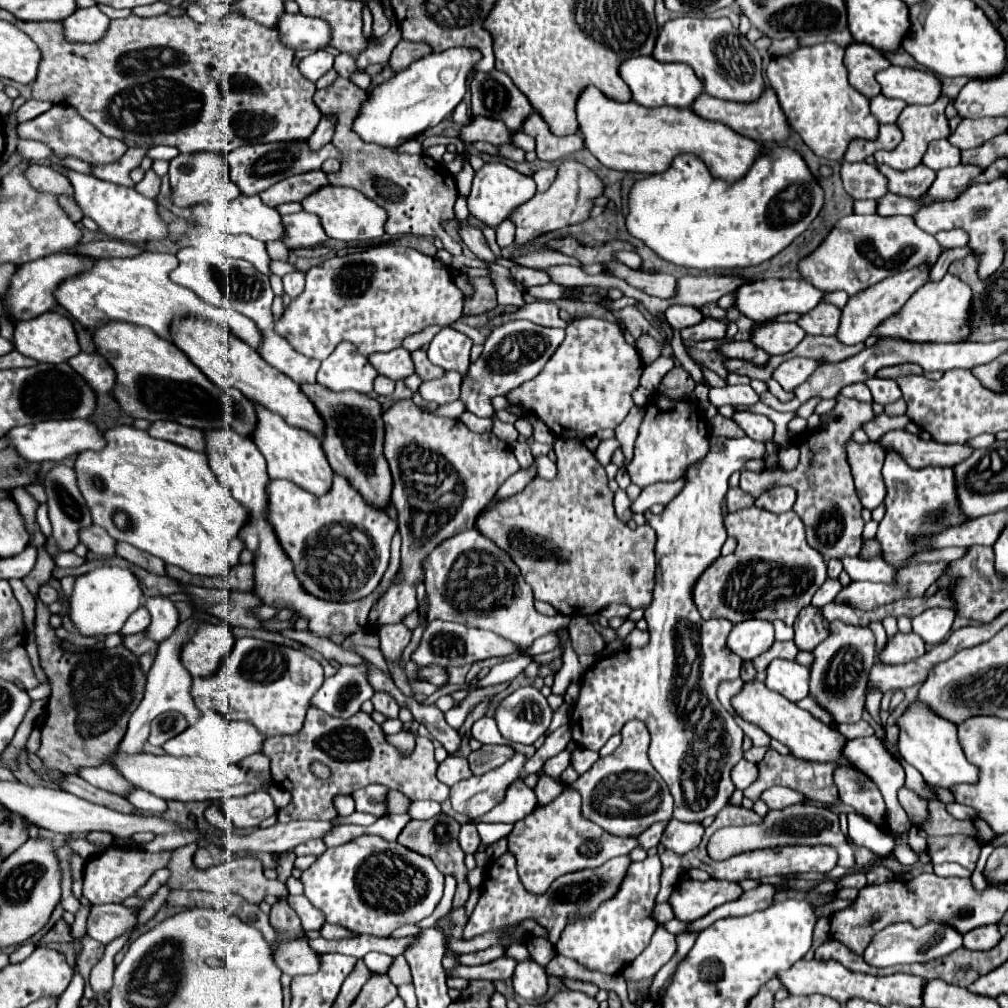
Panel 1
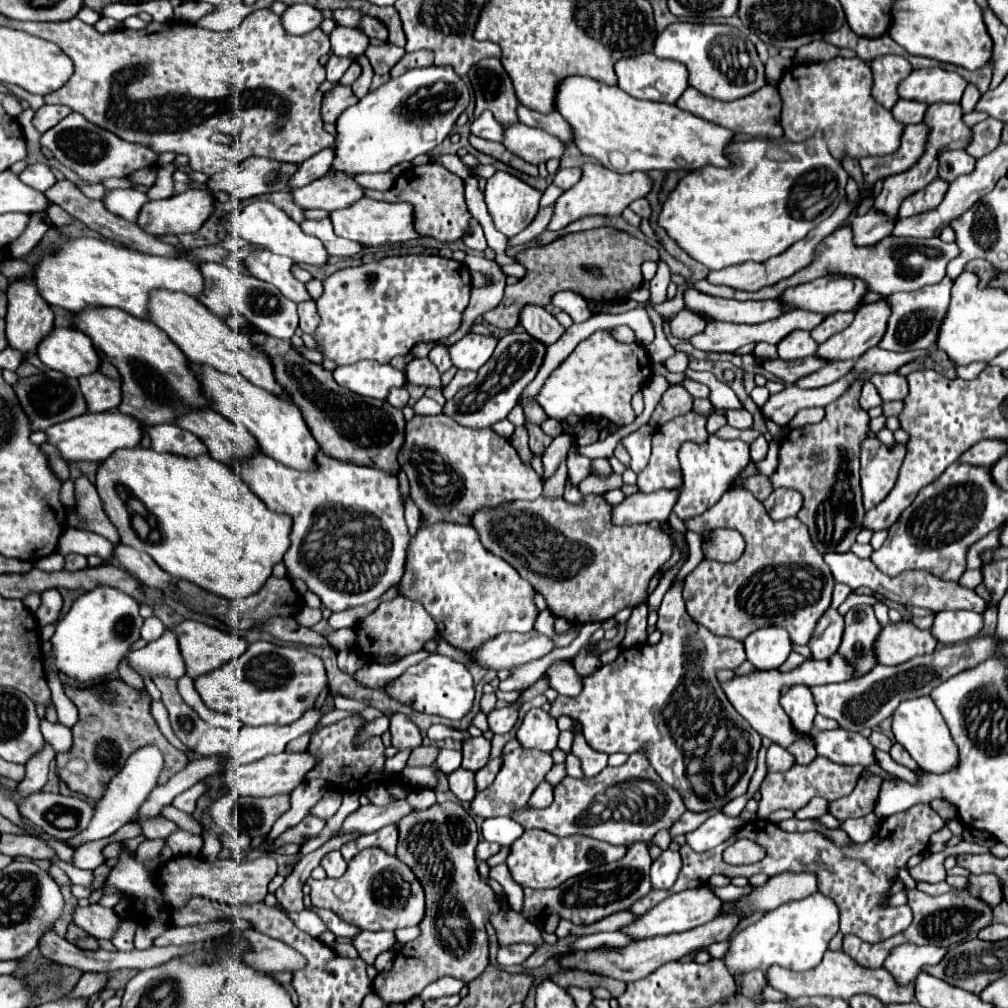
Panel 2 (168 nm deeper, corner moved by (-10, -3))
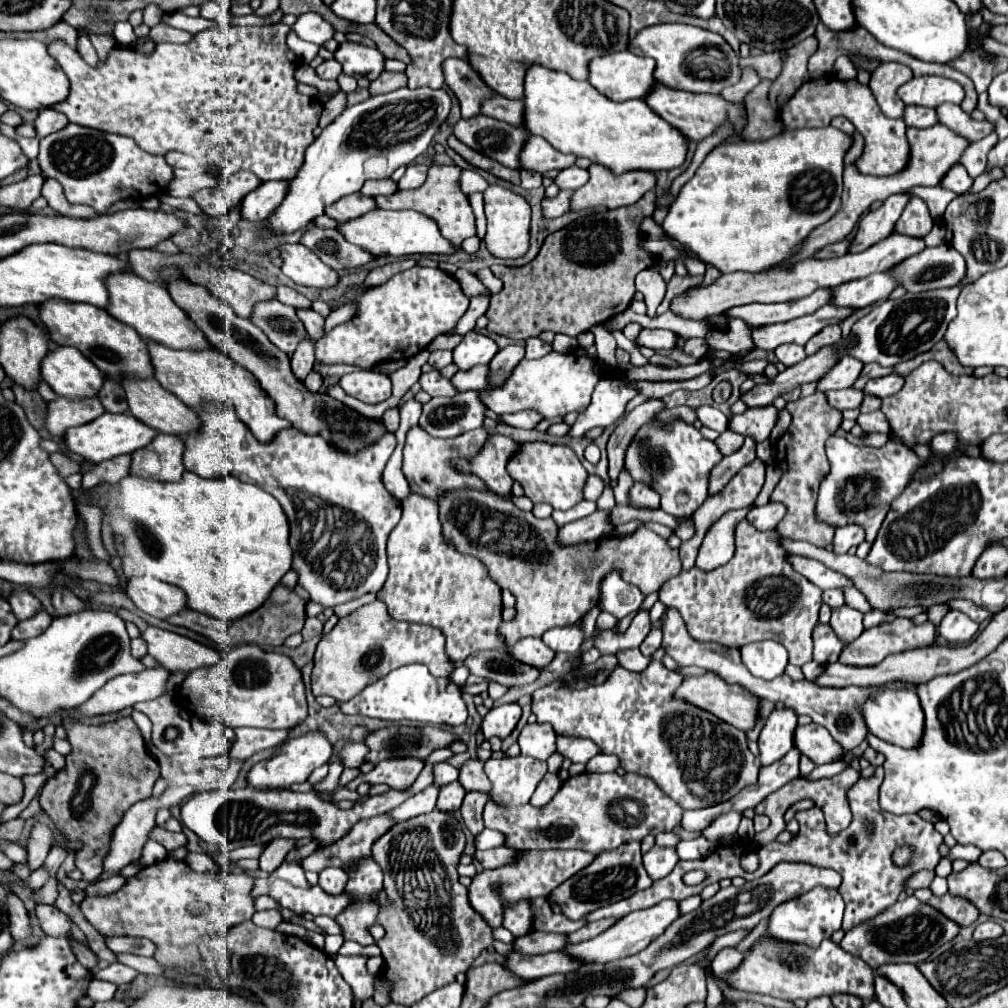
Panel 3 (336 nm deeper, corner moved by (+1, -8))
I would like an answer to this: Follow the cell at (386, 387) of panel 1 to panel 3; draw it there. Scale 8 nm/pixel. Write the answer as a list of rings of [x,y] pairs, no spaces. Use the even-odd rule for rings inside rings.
[[[388,409],[386,413],[384,413],[384,427],[386,427],[386,431],[388,433],[396,433],[396,429],[398,429],[398,423],[400,423],[400,415],[398,415],[398,409]]]

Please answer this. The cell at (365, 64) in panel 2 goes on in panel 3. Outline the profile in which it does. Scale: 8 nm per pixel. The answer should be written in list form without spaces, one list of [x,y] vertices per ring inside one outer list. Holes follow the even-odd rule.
[[[339,91],[326,102],[319,119],[319,126],[323,129],[328,126],[346,108],[346,94]]]

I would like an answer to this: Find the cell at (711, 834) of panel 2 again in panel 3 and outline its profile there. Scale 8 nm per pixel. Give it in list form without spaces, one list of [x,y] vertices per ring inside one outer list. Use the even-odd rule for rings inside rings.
[[[728,811],[726,815],[718,817],[710,827],[706,827],[706,829],[702,831],[702,835],[704,835],[708,841],[716,843],[718,839],[722,839],[722,837],[726,837],[726,835],[734,835],[736,829],[738,829],[738,825],[740,825],[740,819],[742,819],[742,813],[740,813],[740,811]]]

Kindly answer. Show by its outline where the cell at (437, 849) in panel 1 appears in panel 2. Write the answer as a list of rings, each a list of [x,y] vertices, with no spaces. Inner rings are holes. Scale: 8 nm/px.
[[[459,802],[433,804],[427,810],[409,814],[409,818],[401,818],[397,826],[397,856],[415,872],[421,884],[425,882],[427,912],[419,924],[421,936],[405,944],[395,956],[391,972],[381,972],[373,980],[373,992],[385,1004],[405,1004],[441,976],[453,976],[465,984],[477,978],[489,964],[485,920],[491,912],[497,912],[495,892],[477,872],[475,820]]]

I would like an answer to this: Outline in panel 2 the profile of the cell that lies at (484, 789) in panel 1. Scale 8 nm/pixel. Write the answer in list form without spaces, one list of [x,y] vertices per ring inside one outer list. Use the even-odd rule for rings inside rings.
[[[517,748],[511,754],[503,756],[503,766],[491,786],[485,790],[477,792],[473,802],[471,802],[471,812],[481,816],[481,818],[497,818],[497,816],[509,816],[511,812],[519,810],[525,806],[533,790],[537,788],[539,782],[543,782],[545,774],[551,770],[553,760],[549,752],[539,752],[539,750],[525,750]]]

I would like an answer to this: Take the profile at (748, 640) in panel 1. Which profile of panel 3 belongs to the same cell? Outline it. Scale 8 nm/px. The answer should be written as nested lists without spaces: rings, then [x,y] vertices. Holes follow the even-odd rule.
[[[776,641],[748,643],[742,647],[742,661],[754,677],[770,681],[784,675],[788,665],[788,651]]]

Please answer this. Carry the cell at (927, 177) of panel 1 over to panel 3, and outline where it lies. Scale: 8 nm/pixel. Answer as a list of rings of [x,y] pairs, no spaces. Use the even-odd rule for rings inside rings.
[[[912,197],[908,201],[908,205],[904,207],[904,213],[896,221],[894,233],[908,235],[908,237],[926,237],[930,233],[932,225],[934,225],[934,221],[928,213],[926,203],[918,197]]]

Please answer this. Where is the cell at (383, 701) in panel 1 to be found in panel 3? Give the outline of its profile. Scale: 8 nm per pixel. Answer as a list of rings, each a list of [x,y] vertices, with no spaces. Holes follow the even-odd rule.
[[[390,759],[390,761],[382,761],[370,773],[361,773],[356,779],[349,782],[346,787],[356,791],[361,783],[386,783],[390,789],[408,791],[410,785],[420,775],[422,767],[424,767],[424,763],[420,763],[416,759]]]

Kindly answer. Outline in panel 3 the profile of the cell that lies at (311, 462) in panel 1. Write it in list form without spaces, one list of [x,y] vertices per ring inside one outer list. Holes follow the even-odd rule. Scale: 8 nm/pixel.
[[[150,341],[146,343],[148,343],[152,367],[154,367],[154,377],[160,381],[164,389],[174,393],[188,407],[196,407],[206,401],[234,405],[240,421],[246,423],[254,433],[254,437],[262,443],[272,441],[272,437],[280,429],[290,427],[286,419],[280,419],[276,415],[274,401],[266,395],[266,391],[262,391],[254,375],[250,375],[250,371],[246,371],[244,367],[236,365],[228,355],[222,355],[218,349],[212,347],[202,351],[178,351],[178,349],[162,347],[158,343],[150,343]]]

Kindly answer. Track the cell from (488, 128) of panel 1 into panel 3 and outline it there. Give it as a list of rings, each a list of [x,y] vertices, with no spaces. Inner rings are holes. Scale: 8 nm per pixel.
[[[530,135],[524,149],[522,149],[522,155],[520,155],[520,161],[526,169],[530,171],[536,171],[536,173],[544,173],[544,171],[562,171],[570,165],[576,163],[576,155],[566,155],[566,153],[560,153],[560,151],[554,151],[554,147],[550,147],[550,143],[546,143],[546,139],[538,139],[536,135]]]

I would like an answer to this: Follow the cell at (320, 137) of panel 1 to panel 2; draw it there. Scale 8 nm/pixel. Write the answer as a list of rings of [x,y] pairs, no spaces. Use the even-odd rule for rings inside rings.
[[[433,64],[391,78],[339,116],[335,160],[333,146],[307,158],[291,178],[289,188],[299,188],[321,178],[331,170],[331,164],[333,170],[343,170],[349,176],[355,176],[359,172],[387,172],[399,162],[411,162],[415,156],[427,154],[441,144],[467,106],[469,88],[453,66]]]

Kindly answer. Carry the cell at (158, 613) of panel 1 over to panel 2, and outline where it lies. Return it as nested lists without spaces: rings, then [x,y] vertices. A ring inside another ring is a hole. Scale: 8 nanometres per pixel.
[[[167,628],[161,638],[149,642],[145,648],[129,652],[127,662],[133,670],[149,678],[153,678],[153,674],[163,674],[169,678],[181,678],[185,674],[185,664],[173,628]]]

